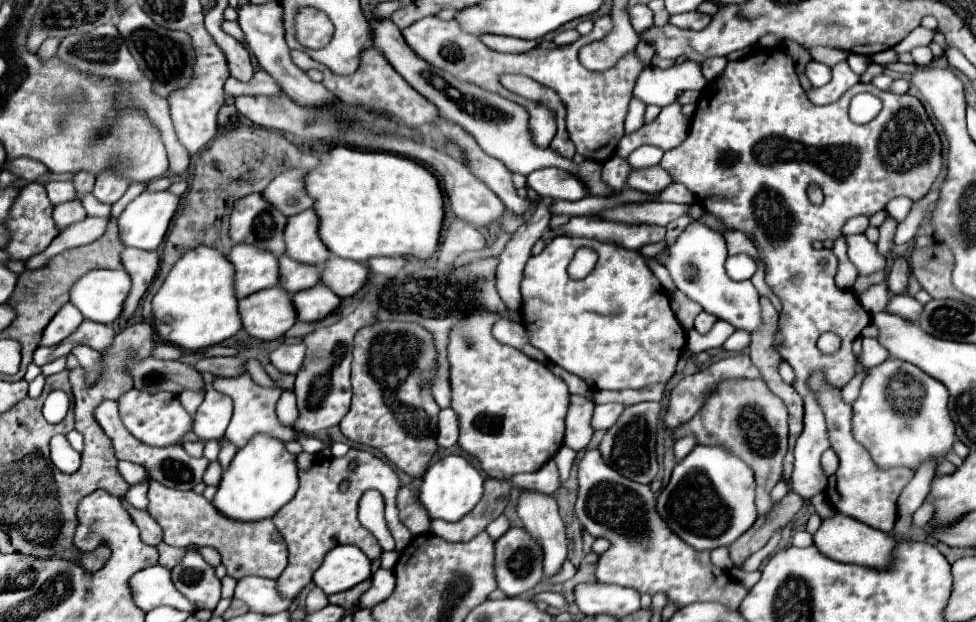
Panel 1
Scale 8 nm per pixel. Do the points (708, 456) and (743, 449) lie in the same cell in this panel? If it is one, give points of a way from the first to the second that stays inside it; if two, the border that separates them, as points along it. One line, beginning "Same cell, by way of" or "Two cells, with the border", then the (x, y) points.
Two cells, with the border (698, 444), (722, 446), (738, 457), (738, 459), (744, 460), (744, 463), (751, 467), (755, 479), (755, 504), (760, 518)

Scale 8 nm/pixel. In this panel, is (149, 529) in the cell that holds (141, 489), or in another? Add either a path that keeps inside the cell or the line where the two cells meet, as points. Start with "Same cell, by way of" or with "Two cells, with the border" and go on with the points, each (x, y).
Two cells, with the border (128, 507), (136, 508), (137, 510), (142, 511), (148, 510)

